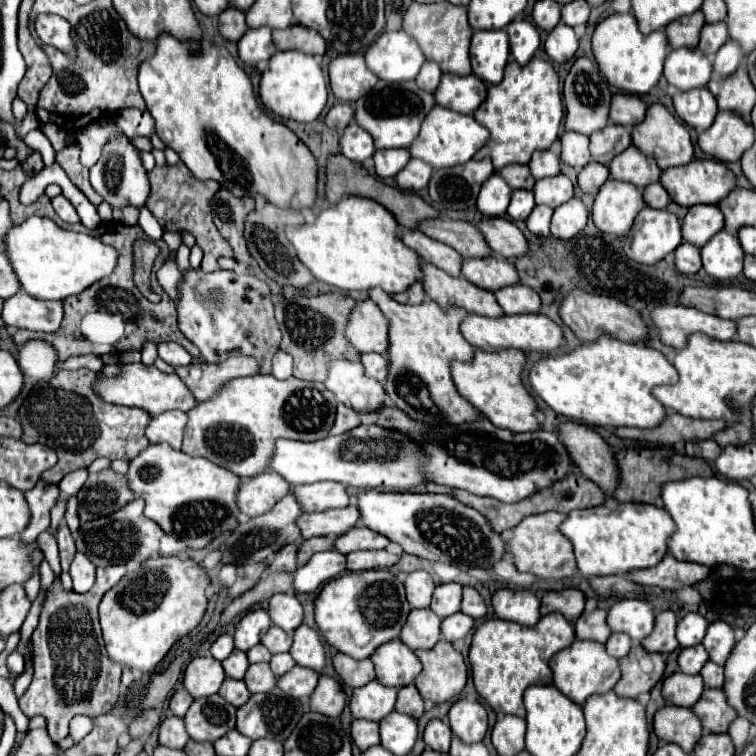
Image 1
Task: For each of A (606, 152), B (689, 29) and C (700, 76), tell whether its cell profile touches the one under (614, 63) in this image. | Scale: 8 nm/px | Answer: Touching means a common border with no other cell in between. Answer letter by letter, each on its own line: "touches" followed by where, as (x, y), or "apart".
A: apart
B: touches (667, 37)
C: touches (663, 63)

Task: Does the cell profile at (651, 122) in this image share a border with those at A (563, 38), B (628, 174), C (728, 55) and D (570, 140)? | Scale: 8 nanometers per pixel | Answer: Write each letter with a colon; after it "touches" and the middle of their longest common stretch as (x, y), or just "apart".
A: apart
B: touches (649, 155)
C: apart
D: apart

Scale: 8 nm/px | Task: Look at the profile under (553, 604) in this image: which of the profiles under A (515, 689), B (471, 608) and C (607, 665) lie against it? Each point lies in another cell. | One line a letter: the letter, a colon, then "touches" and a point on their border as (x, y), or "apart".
A: touches (559, 613)
B: apart
C: apart

